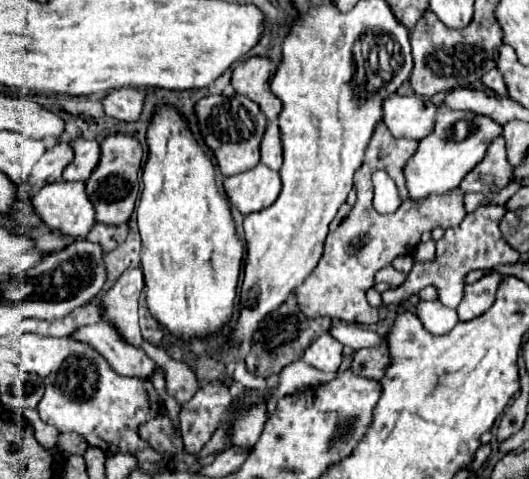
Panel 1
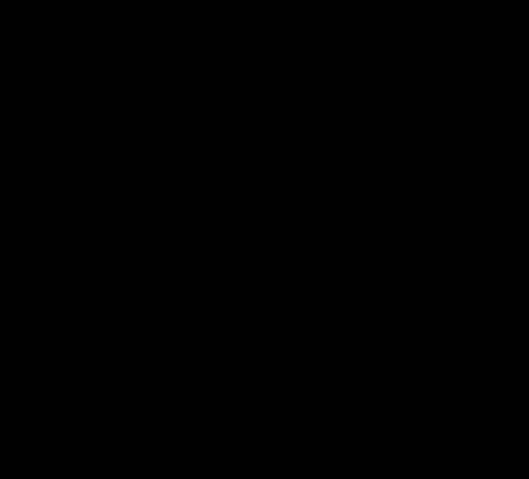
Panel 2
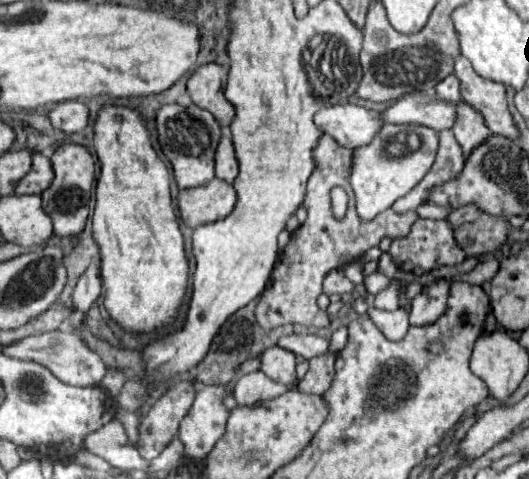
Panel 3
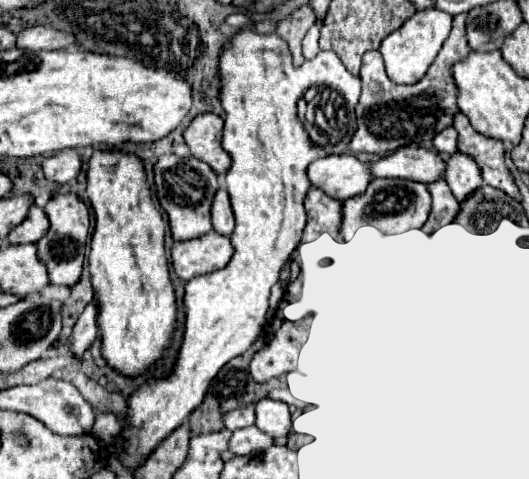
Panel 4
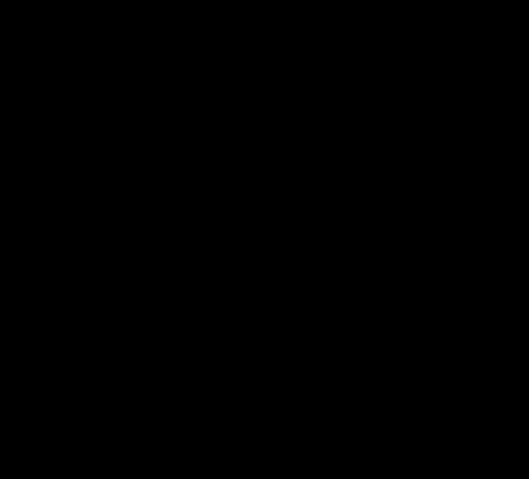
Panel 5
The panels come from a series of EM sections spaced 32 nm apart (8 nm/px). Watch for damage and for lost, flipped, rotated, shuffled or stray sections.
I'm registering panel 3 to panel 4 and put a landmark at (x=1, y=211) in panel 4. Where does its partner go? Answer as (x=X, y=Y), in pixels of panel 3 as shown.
(x=7, y=162)

